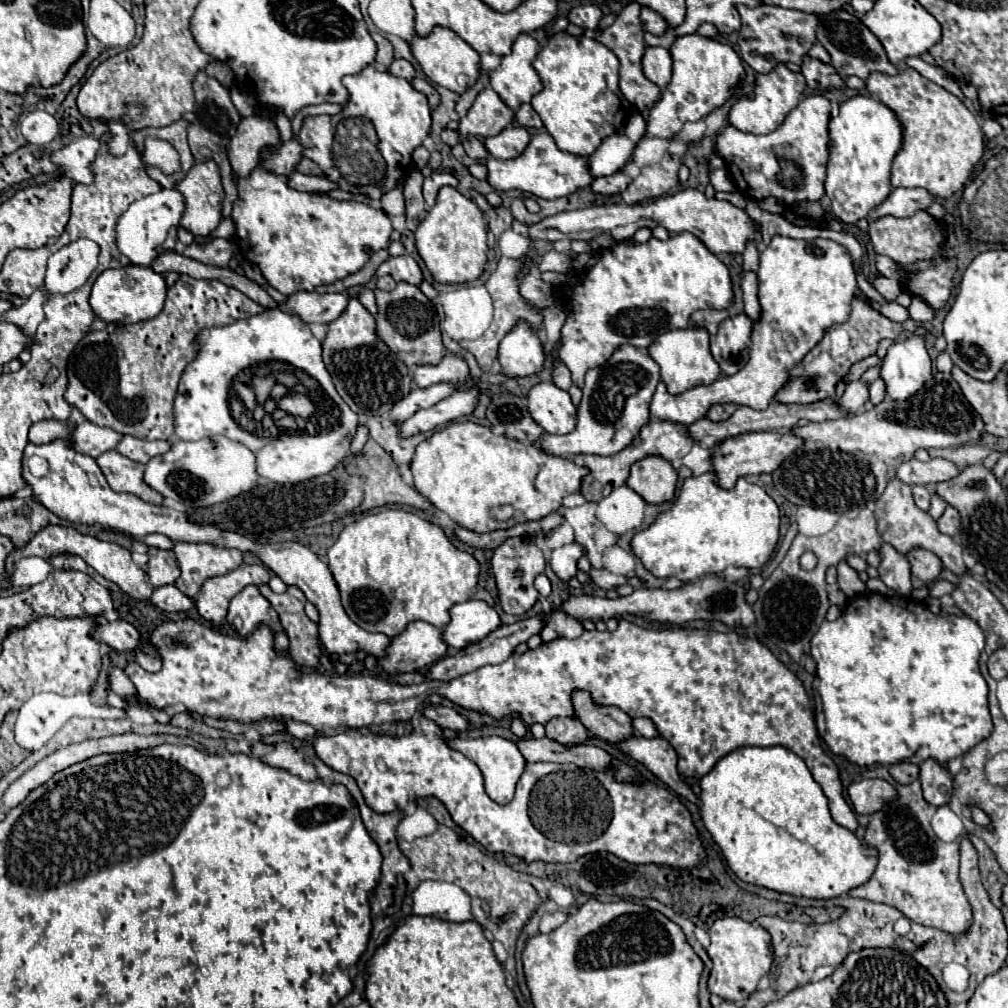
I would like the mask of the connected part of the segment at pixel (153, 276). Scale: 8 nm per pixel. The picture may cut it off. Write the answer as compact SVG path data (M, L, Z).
M127 265L123 269L107 269L97 277L89 305L95 317L105 323L137 323L155 317L163 309L165 297L167 297L167 287L163 275L155 273L149 267Z

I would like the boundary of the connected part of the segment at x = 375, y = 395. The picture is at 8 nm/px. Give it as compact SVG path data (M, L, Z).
M351 297L347 303L347 309L329 325L327 337L323 339L323 361L327 371L333 377L333 383L339 391L339 395L347 401L347 405L355 411L355 413L363 413L363 415L387 415L391 411L391 405L395 405L395 401L401 401L409 391L411 391L411 375L407 365L403 365L389 349L387 345L383 345L383 341L379 341L377 333L375 333L375 317L371 313L367 313L367 309L363 309L363 305Z

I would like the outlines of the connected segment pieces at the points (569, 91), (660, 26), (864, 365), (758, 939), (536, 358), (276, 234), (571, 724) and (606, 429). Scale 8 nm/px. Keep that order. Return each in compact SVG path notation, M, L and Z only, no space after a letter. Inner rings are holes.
M557 33L549 39L549 43L541 49L541 53L535 59L535 69L541 77L543 91L537 93L531 101L533 109L539 113L539 117L545 123L545 129L549 135L555 139L555 145L573 155L587 157L601 145L605 137L615 135L625 121L631 117L633 107L631 103L623 97L619 89L619 59L615 57L613 51L609 51L603 43L597 39L587 39L587 37L571 37L567 33Z
M641 7L641 25L645 31L651 31L655 35L663 35L669 29L667 21L657 11L653 11L649 7Z
M873 355L873 357L867 357L867 359L863 359L863 361L859 361L859 363L855 363L853 367L851 367L851 371L849 371L849 375L845 377L845 383L851 383L851 381L857 381L857 379L861 379L861 375L869 369L869 367L873 367L873 365L877 365L879 363L879 357L877 355Z
M721 917L709 929L711 945L707 953L713 961L713 971L709 975L709 991L727 1001L747 999L761 977L765 977L773 963L771 935L763 927L755 927L739 917Z
M517 321L499 343L497 361L505 377L519 379L543 371L547 353L537 331L527 321Z
M255 167L247 179L237 183L239 197L233 203L233 221L237 227L237 241L241 253L251 263L259 265L265 279L283 295L297 291L315 291L321 285L331 285L357 273L369 259L371 253L389 247L389 237L393 231L391 219L381 209L359 201L335 201L319 193L299 193L287 185L287 177L275 177L273 173L263 173Z
M555 717L545 725L545 735L561 745L577 745L589 739L589 731L577 717Z
M633 345L619 347L611 359L585 375L583 399L577 409L577 427L567 435L541 435L537 447L549 455L611 455L619 453L635 433L649 421L649 403L659 383L659 367L641 349Z

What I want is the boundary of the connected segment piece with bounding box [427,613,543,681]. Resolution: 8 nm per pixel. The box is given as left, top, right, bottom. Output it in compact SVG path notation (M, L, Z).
M539 613L537 617L525 619L525 621L517 621L517 623L513 623L513 625L499 627L499 629L491 631L483 641L479 641L479 643L475 643L475 645L469 645L467 649L461 649L461 651L457 651L455 655L443 657L441 661L437 661L437 663L429 669L427 677L429 677L429 679L439 679L439 681L451 681L451 679L455 679L455 677L459 677L459 675L471 673L471 671L475 671L475 669L479 669L479 667L483 667L483 665L489 665L489 663L493 663L493 665L495 665L495 663L503 663L503 661L513 653L513 649L515 649L519 643L525 643L531 635L539 633L539 629L543 629L543 613Z

